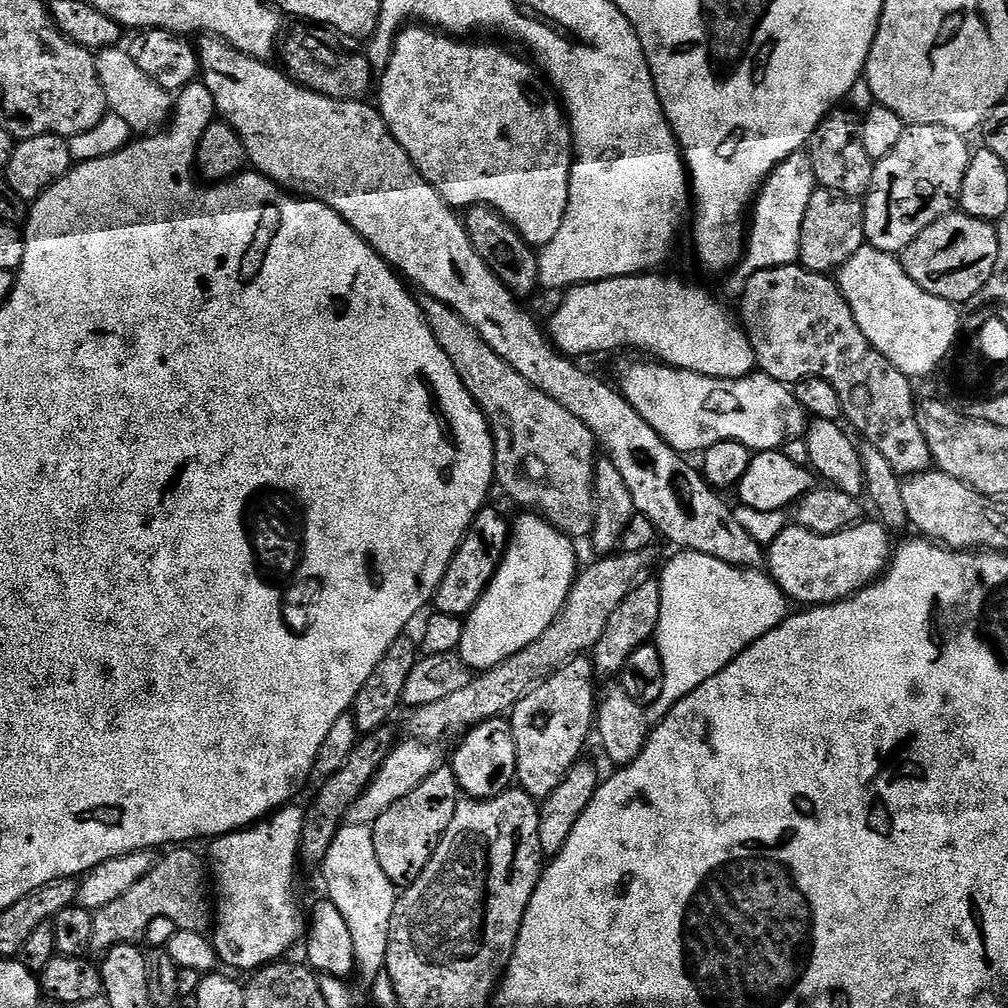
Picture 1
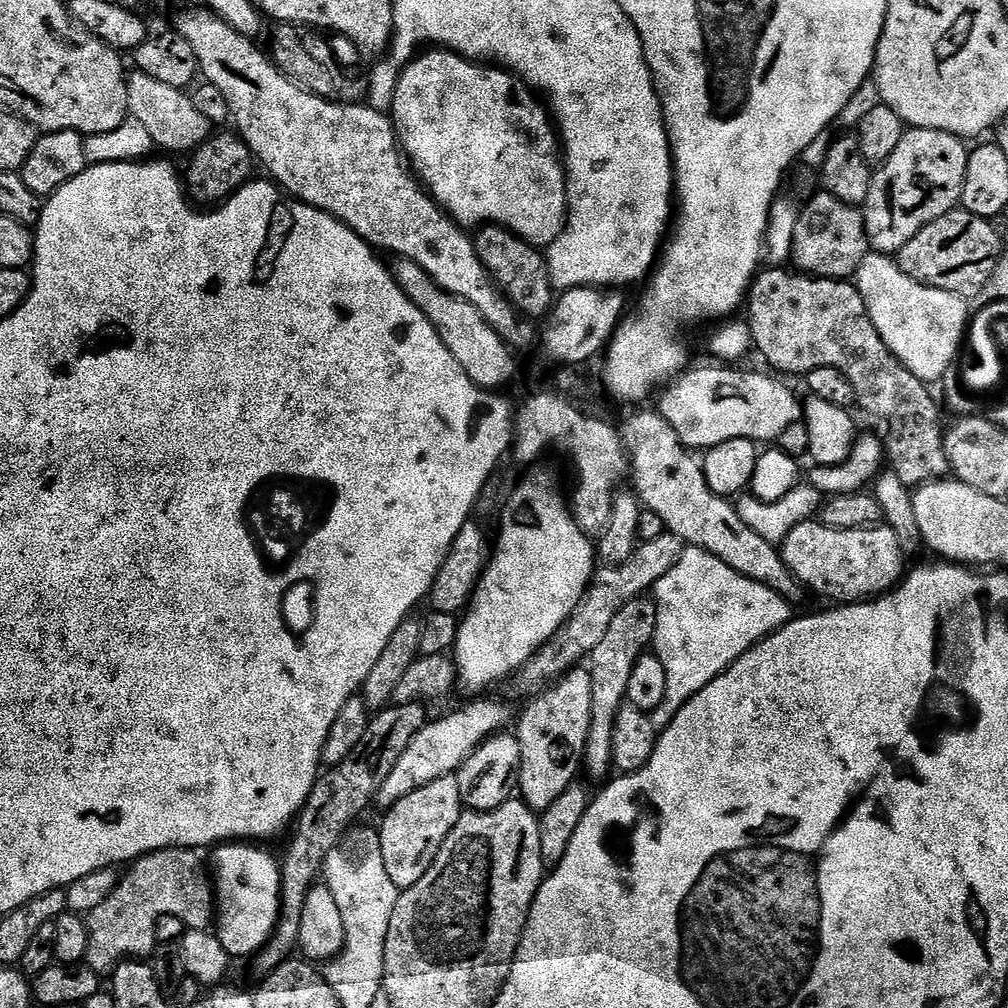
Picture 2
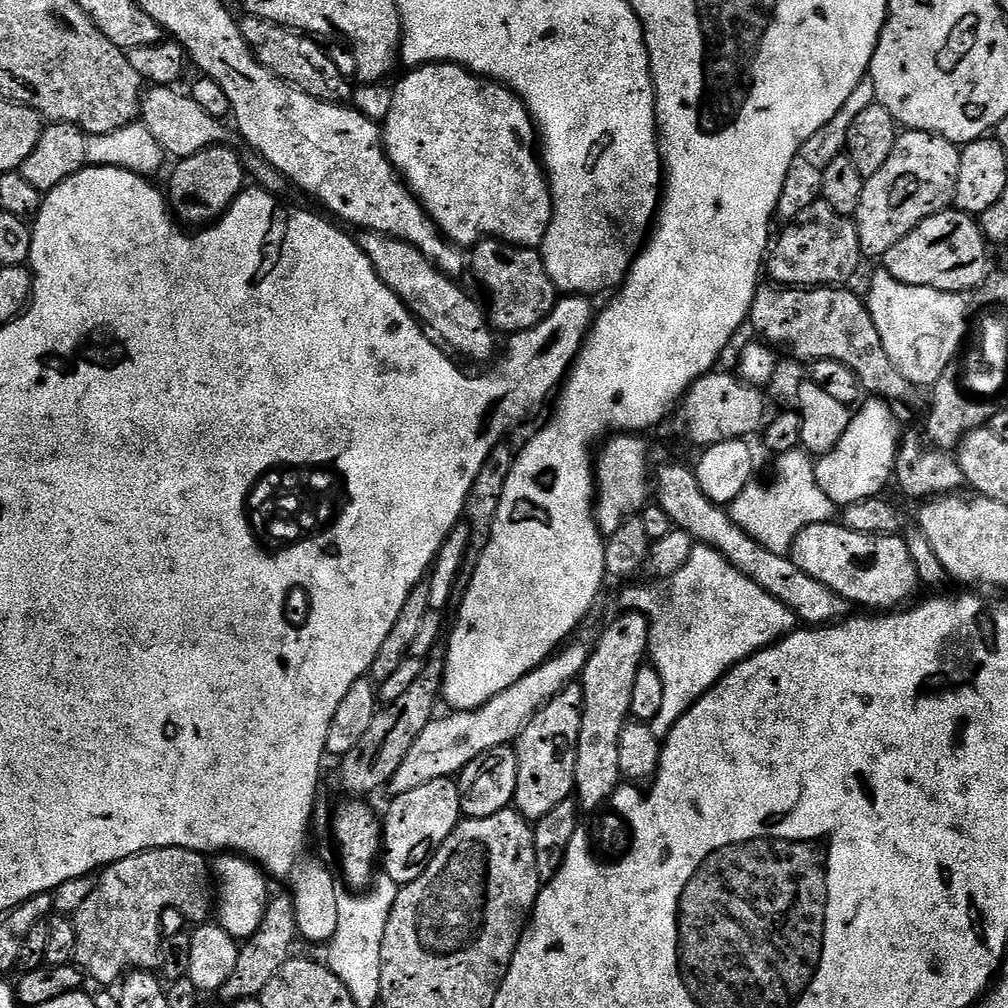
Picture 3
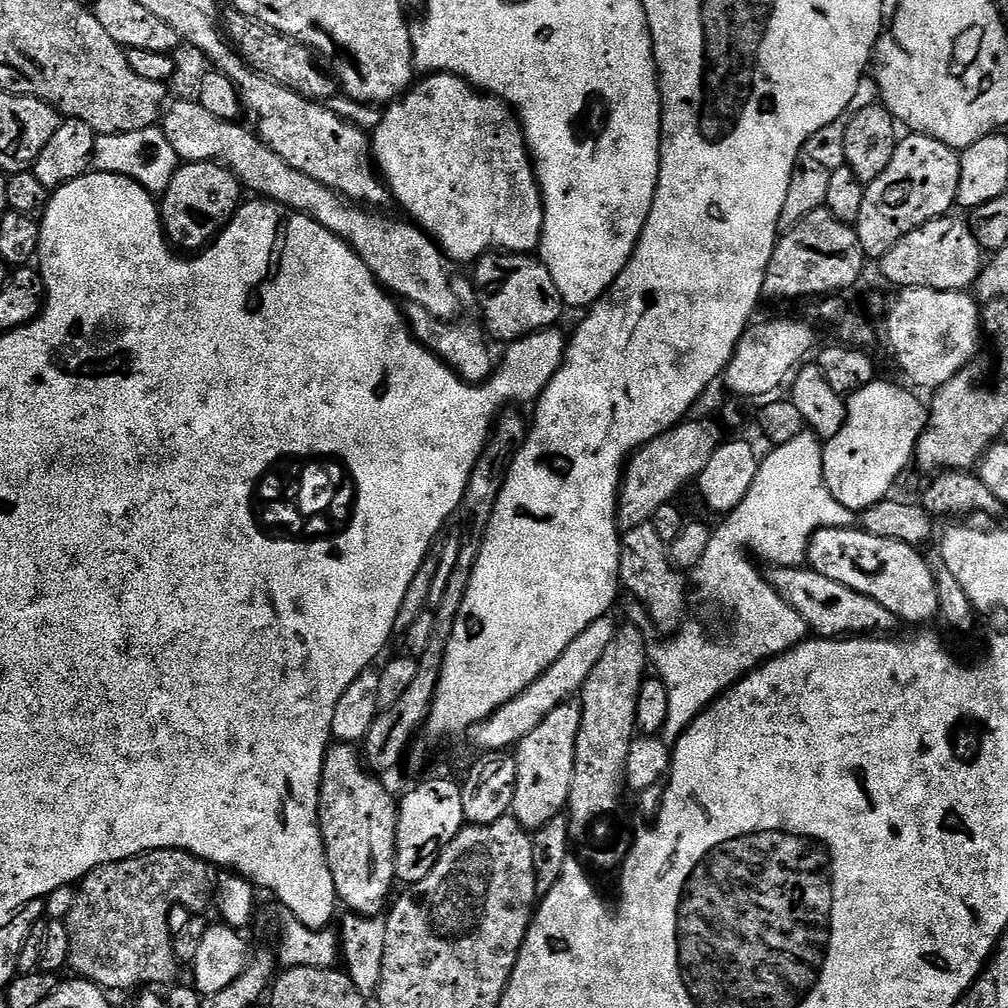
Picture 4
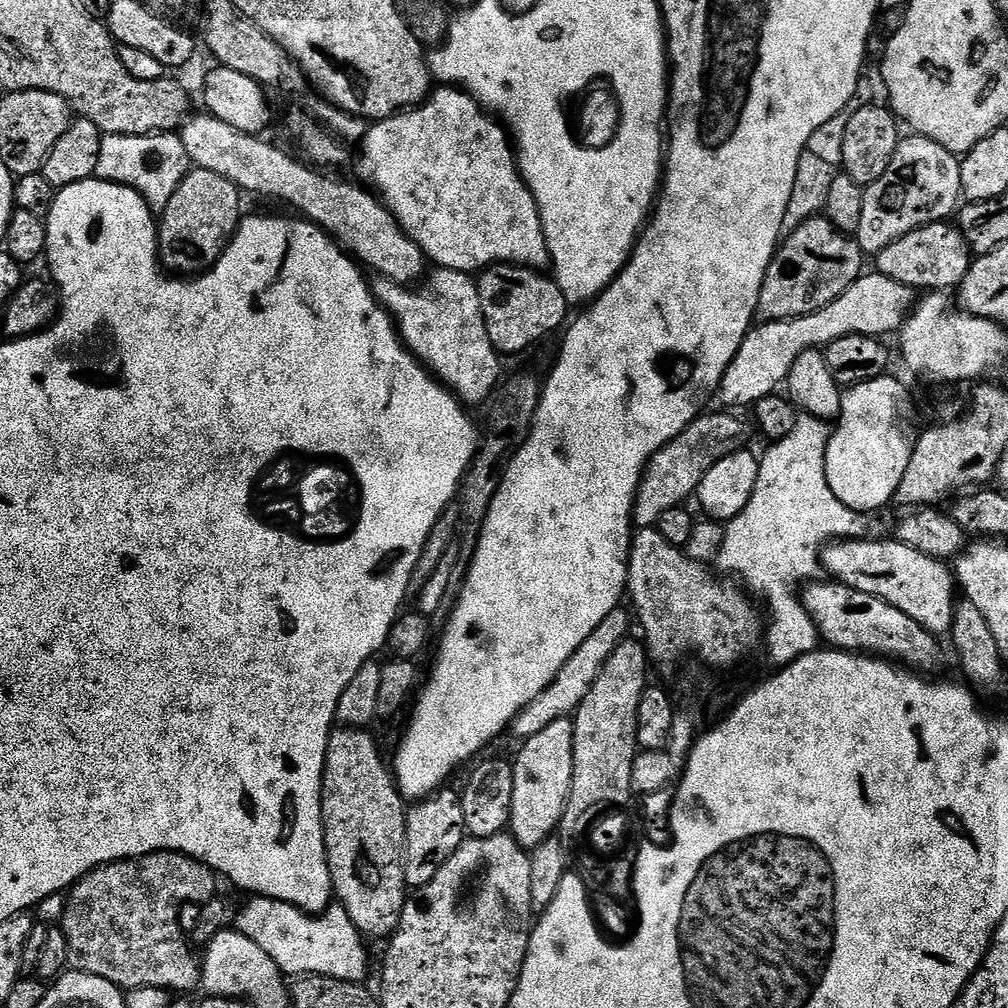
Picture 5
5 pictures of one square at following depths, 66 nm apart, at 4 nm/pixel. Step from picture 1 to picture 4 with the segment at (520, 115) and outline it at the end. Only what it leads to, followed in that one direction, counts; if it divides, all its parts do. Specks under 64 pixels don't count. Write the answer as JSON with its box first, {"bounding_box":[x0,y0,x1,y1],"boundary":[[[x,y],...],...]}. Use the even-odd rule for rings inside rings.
{"bounding_box":[370,72,544,265],"boundary":[[[448,72],[425,75],[419,82],[413,83],[411,89],[399,100],[387,105],[384,121],[371,133],[370,152],[379,175],[388,185],[391,199],[397,200],[413,216],[409,217],[439,245],[440,251],[449,261],[461,260],[462,263],[471,265],[480,257],[497,250],[532,254],[539,249],[540,236],[544,233],[544,199],[540,193],[540,184],[536,181],[534,161],[528,151],[528,141],[524,139],[524,127],[521,126],[520,119],[511,107],[497,96],[487,95],[480,89],[473,88],[462,77],[452,76]]]}

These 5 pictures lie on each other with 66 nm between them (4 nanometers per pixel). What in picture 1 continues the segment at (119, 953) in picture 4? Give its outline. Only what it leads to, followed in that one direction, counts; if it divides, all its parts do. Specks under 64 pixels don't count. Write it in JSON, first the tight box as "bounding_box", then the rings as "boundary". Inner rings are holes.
{"bounding_box":[90,846,214,954],"boundary":[[[176,846],[165,851],[163,853],[165,856],[161,860],[159,857],[153,863],[146,878],[134,882],[134,886],[130,886],[130,890],[126,890],[126,894],[122,894],[122,898],[110,902],[110,906],[102,906],[102,910],[92,913],[94,934],[90,938],[90,942],[93,953],[103,954],[119,944],[135,944],[143,941],[147,927],[150,926],[150,922],[153,922],[154,918],[170,918],[171,922],[176,924],[177,929],[185,932],[204,932],[206,928],[204,924],[211,925],[213,923],[214,904],[210,899],[210,872],[202,856],[202,861],[200,861],[199,854],[191,852],[190,849],[191,847],[188,846]]]}

